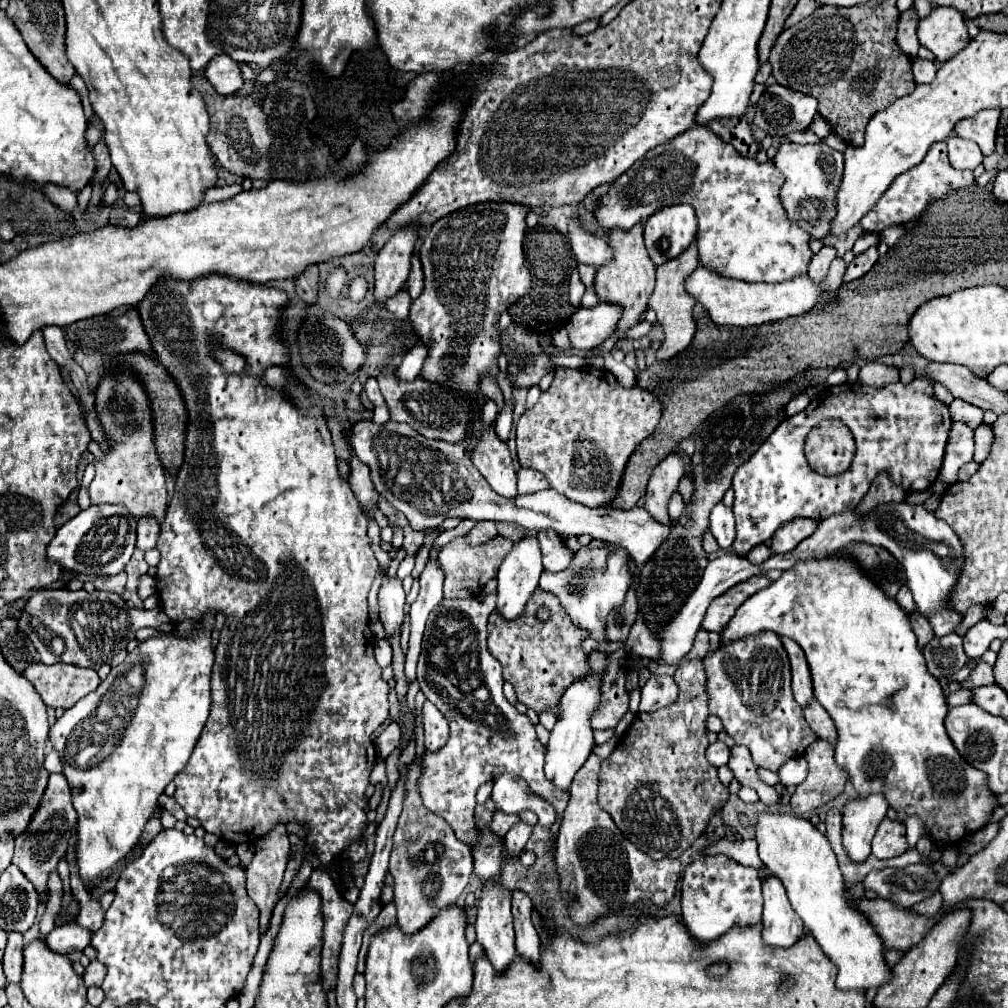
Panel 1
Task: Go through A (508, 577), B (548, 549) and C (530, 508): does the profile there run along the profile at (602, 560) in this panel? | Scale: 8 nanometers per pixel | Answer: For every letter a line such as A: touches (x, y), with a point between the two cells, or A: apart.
A: touches (539, 578)
B: touches (560, 570)
C: touches (622, 548)

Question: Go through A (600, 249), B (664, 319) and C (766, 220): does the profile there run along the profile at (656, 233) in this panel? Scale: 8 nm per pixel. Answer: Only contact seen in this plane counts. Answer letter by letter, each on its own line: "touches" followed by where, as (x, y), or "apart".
A: apart
B: touches (677, 256)
C: touches (678, 203)

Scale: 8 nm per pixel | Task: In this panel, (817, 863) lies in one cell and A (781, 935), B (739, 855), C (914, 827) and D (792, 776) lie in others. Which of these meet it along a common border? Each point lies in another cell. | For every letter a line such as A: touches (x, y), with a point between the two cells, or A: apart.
A: touches (788, 898)
B: touches (758, 853)
C: apart
D: apart

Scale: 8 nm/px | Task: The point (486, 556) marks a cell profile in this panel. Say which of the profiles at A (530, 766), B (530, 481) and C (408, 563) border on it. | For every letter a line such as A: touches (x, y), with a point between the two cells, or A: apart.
A: touches (459, 598)
B: apart
C: apart

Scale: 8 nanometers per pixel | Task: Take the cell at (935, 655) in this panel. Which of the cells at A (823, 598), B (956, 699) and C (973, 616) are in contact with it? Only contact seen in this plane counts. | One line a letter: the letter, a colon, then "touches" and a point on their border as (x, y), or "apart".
A: touches (928, 669)
B: apart
C: touches (958, 634)

